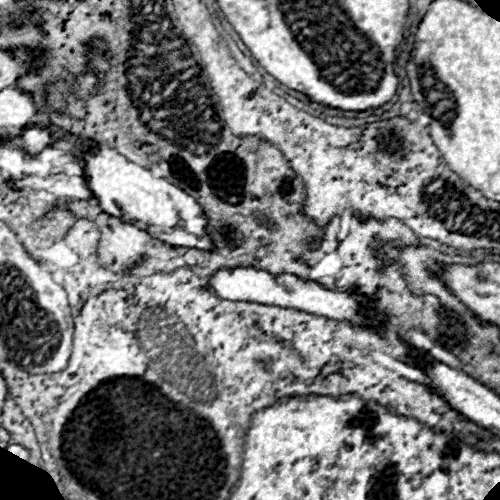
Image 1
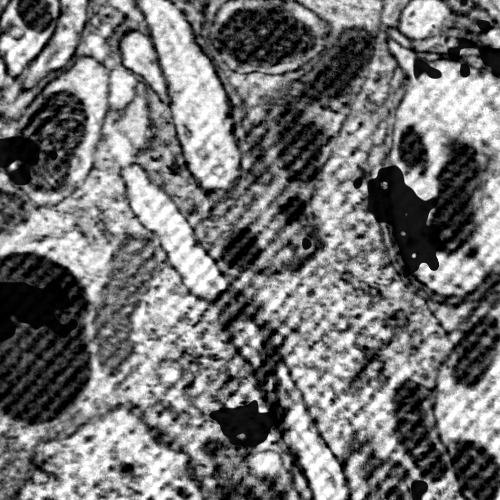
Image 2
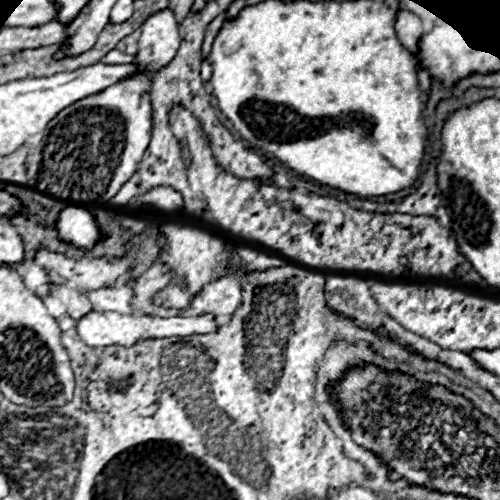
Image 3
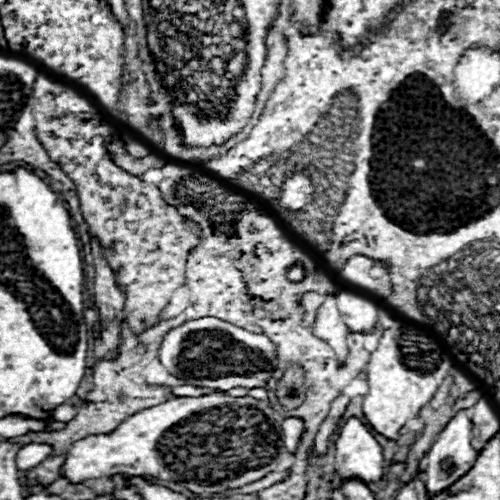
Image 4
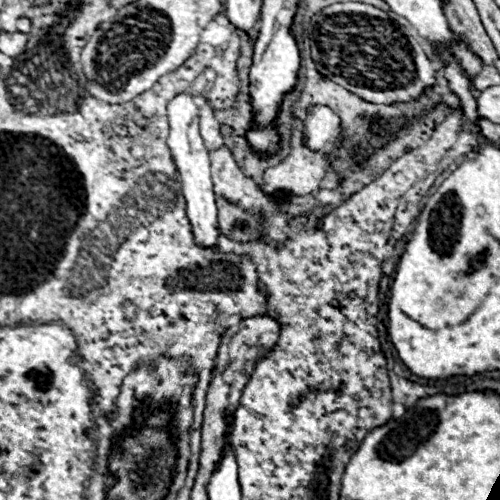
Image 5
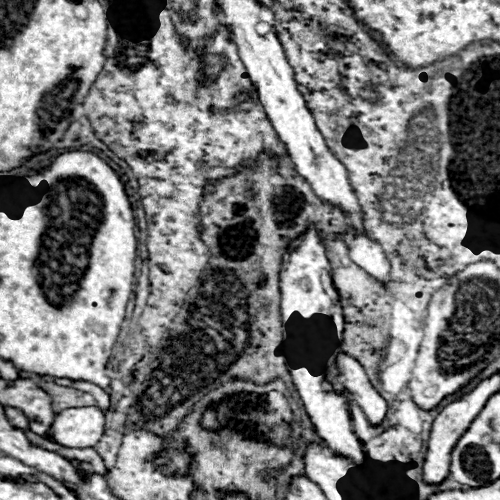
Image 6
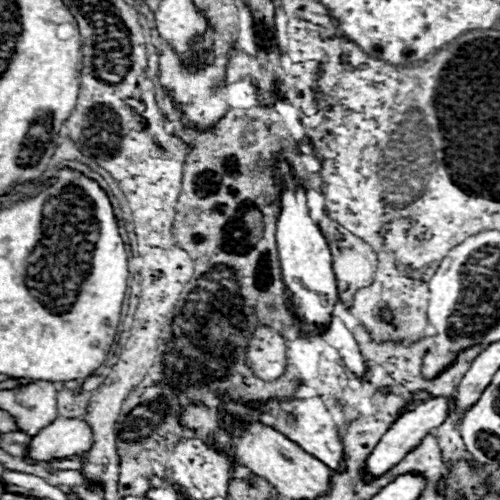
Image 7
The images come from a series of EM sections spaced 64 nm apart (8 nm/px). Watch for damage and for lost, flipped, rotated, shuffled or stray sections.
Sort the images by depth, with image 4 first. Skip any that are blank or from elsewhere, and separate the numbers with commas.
4, 3, 5, 2, 6, 1, 7

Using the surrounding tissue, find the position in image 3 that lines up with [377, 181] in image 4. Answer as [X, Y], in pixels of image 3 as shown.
[185, 461]

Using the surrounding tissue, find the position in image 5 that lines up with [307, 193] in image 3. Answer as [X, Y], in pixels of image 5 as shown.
[378, 279]

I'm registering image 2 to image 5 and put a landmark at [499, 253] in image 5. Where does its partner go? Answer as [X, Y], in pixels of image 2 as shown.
[474, 157]

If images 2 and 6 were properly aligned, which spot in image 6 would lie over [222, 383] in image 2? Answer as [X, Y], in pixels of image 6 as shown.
[319, 78]

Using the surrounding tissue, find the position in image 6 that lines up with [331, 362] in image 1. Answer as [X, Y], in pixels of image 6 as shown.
[325, 43]

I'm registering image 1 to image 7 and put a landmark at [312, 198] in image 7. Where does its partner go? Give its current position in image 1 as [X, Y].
[207, 257]

